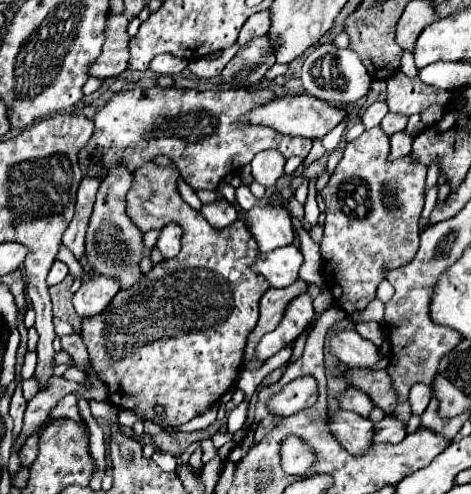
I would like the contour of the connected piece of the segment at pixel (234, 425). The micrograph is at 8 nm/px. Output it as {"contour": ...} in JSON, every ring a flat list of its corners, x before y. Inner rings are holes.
{"contour":[[247,403,239,405,239,407,237,407,237,409,233,409,233,411,239,411,239,413,235,413,235,417,233,417,233,415,229,415,229,417,227,417,227,431,229,431,229,433,235,433,235,431,239,431,239,429,241,429,241,425,243,425,243,421,245,421]]}

